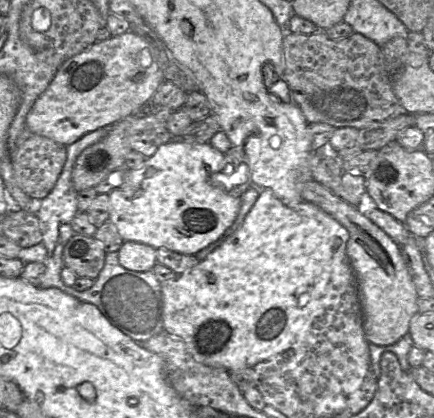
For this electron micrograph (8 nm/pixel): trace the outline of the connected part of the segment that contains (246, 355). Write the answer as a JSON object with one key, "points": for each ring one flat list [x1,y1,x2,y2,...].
{"points":[[260,189,256,202,244,218,241,226,232,235,196,266,173,279,161,282,163,331,173,338,182,340,194,359,202,364,221,367,225,370,252,368,257,363,285,351,295,340,297,331,310,326,310,320,317,314,318,300,328,289,335,267,348,262,346,254,348,240,349,231,316,204,303,201,291,208,285,205,271,190]]}

